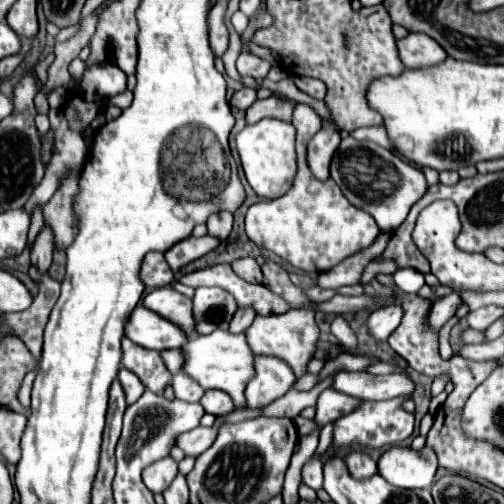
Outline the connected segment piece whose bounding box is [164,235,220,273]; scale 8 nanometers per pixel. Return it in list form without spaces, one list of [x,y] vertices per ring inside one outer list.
[[[204,235],[204,237],[200,237],[200,239],[188,237],[188,239],[176,243],[174,247],[170,247],[170,249],[164,253],[164,257],[166,257],[168,265],[172,267],[172,271],[176,273],[178,269],[186,267],[188,263],[192,263],[192,261],[204,257],[206,253],[214,251],[214,249],[218,247],[218,243],[220,243],[220,241],[218,241],[216,237],[210,237],[210,235]]]

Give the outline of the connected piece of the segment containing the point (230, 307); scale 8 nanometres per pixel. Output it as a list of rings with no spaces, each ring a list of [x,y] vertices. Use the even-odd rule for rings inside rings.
[[[198,287],[194,295],[194,315],[200,335],[212,333],[216,329],[228,329],[238,305],[232,295],[224,289]]]

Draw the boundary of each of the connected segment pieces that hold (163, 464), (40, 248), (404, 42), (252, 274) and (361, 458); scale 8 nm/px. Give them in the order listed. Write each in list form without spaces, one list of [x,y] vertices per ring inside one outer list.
[[[166,457],[166,459],[160,459],[152,465],[148,465],[148,469],[144,469],[142,479],[152,493],[164,493],[170,487],[170,483],[174,481],[176,473],[178,473],[176,461],[172,457]]]
[[[42,227],[34,249],[32,249],[32,265],[44,275],[48,273],[52,265],[52,231],[48,227]]]
[[[408,33],[406,37],[398,39],[396,47],[398,47],[400,61],[408,69],[430,67],[430,65],[436,65],[446,59],[444,49],[434,39],[428,39],[428,35]]]
[[[244,257],[244,259],[234,261],[232,269],[238,277],[242,277],[248,283],[262,283],[262,269],[260,269],[258,261],[252,257]]]
[[[350,451],[346,457],[346,465],[356,479],[364,479],[376,473],[376,461],[366,451]]]

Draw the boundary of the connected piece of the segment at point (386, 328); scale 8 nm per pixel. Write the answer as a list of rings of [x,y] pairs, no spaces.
[[[386,305],[376,309],[368,319],[370,335],[378,341],[386,341],[388,335],[392,335],[392,331],[400,325],[402,317],[404,317],[404,309],[400,305]]]

